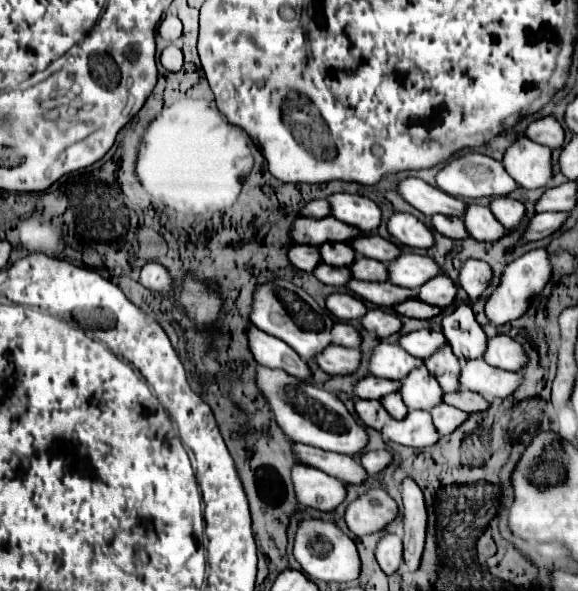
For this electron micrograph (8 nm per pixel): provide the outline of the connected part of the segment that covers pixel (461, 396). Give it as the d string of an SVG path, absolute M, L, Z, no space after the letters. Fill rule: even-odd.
M455 390L455 392L449 392L449 394L443 394L443 402L449 404L449 406L455 406L467 414L471 412L483 412L489 408L487 400L475 392L469 392L469 390Z

